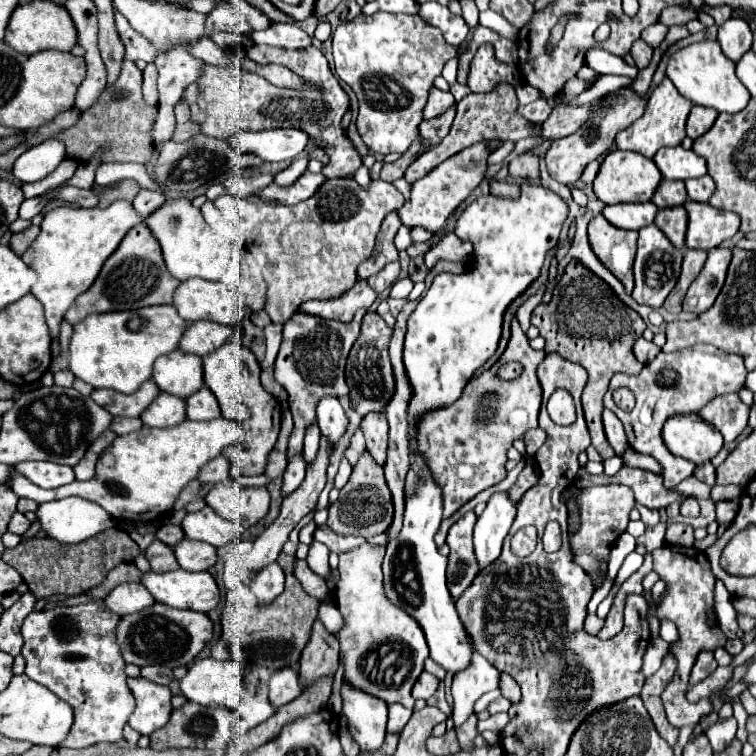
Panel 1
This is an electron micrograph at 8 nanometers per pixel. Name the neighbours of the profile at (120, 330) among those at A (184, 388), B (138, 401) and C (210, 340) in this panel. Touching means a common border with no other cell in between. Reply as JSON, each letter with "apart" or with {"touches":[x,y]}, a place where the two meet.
{"A":{"touches":[157,357]},"B":{"touches":[120,391]},"C":{"touches":[182,336]}}

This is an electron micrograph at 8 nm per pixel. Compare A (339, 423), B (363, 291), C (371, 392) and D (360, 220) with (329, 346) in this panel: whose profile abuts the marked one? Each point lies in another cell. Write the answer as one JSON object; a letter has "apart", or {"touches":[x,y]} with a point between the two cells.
{"A":{"touches":[317,404]},"B":{"touches":[320,316]},"C":{"touches":[345,365]},"D":{"touches":[290,316]}}

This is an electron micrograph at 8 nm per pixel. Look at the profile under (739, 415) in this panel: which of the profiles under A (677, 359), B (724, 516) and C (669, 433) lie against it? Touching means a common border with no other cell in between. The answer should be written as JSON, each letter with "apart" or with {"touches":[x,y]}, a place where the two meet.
{"A":{"touches":[715,397]},"B":"apart","C":{"touches":[713,426]}}

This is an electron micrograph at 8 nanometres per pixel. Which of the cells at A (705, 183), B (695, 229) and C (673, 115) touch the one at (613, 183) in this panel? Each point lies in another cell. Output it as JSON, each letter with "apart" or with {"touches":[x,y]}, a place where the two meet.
{"A":"apart","B":"apart","C":{"touches":[634,151]}}

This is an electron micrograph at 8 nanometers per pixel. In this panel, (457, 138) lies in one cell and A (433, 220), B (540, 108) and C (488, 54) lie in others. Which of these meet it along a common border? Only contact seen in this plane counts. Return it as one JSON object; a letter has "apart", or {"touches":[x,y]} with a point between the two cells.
{"A":{"touches":[473,145]},"B":{"touches":[525,117]},"C":{"touches":[494,88]}}

